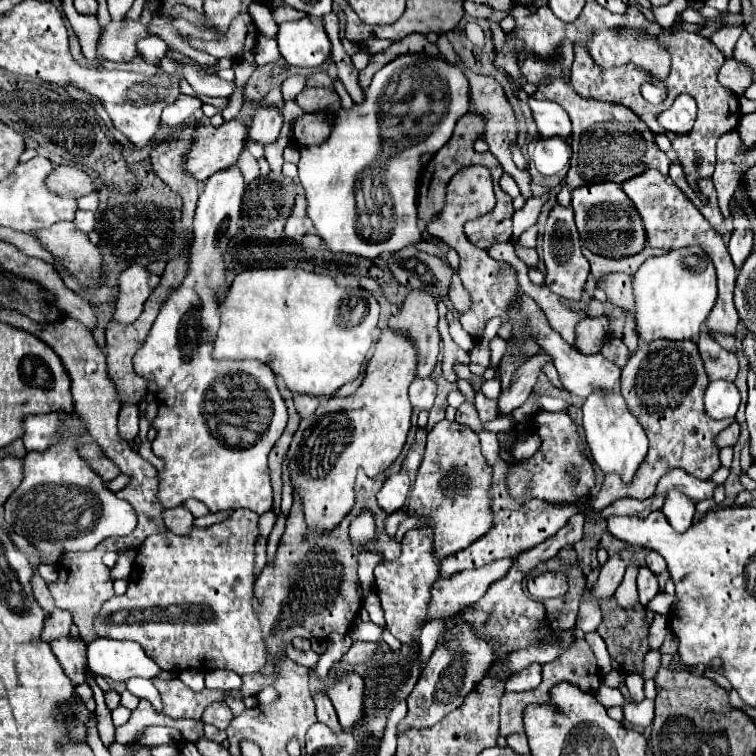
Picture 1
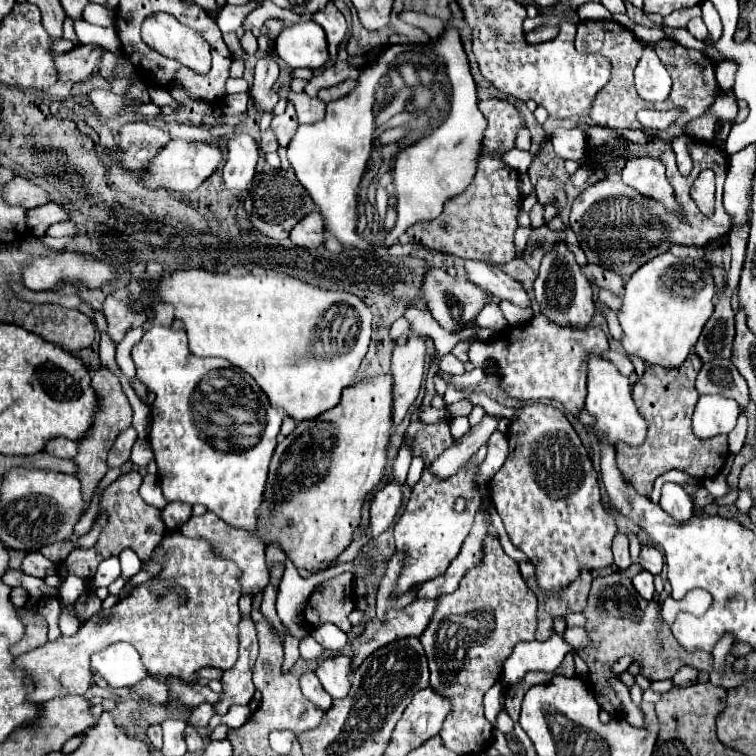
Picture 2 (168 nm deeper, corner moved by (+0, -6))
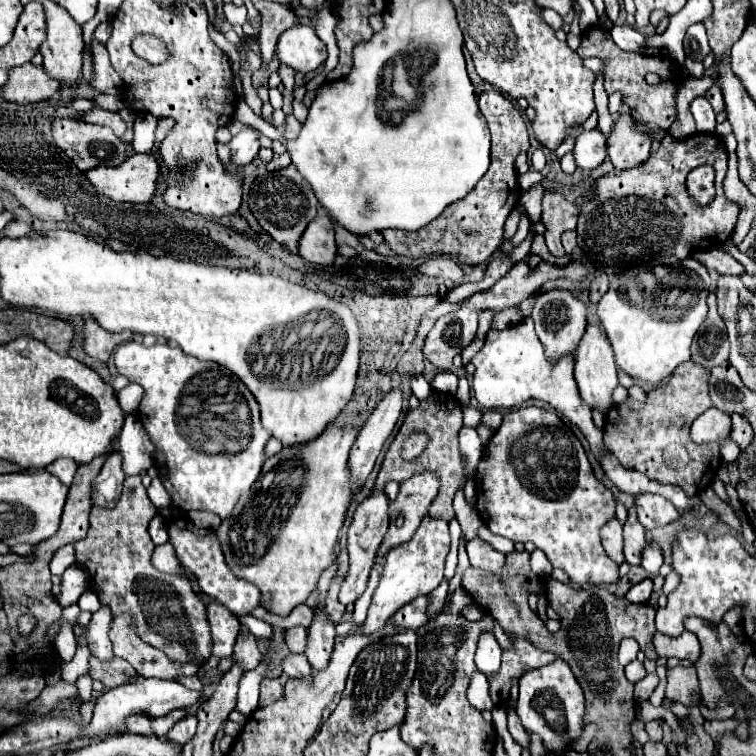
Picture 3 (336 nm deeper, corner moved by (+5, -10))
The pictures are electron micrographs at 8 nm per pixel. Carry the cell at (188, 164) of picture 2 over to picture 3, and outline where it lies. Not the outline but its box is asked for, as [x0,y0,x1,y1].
[85,154,159,204]

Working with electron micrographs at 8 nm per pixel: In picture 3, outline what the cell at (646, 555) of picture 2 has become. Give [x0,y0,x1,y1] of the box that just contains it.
[623,506,645,566]

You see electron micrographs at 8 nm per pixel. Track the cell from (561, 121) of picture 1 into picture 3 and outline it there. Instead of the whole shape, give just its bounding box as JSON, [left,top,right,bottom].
[573,128,607,170]

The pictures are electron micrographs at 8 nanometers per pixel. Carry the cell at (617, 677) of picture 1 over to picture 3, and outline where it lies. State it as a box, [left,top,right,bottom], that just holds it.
[625,660,647,684]

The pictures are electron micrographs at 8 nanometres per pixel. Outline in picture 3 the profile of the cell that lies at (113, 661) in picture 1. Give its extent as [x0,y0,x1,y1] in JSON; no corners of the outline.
[85,608,115,660]

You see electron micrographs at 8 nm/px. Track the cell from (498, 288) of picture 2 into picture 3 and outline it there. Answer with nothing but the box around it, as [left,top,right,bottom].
[417,258,463,284]

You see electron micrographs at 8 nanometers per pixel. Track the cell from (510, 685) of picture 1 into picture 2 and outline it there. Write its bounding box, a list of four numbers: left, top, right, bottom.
[500,632,572,688]

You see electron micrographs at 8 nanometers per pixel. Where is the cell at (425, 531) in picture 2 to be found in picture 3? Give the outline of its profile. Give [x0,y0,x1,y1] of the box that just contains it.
[361,516,451,634]

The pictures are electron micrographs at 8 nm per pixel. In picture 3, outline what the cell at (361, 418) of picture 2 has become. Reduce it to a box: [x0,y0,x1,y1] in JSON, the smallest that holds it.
[215,424,357,616]

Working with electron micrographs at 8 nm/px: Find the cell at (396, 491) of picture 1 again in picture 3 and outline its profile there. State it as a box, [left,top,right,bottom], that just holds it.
[339,492,389,604]

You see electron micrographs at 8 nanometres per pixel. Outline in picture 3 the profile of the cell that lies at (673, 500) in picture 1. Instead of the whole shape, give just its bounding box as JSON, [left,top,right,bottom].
[635,494,679,530]

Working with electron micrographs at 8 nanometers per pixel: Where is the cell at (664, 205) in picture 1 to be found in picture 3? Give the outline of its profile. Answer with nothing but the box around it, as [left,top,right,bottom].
[607,112,651,170]

